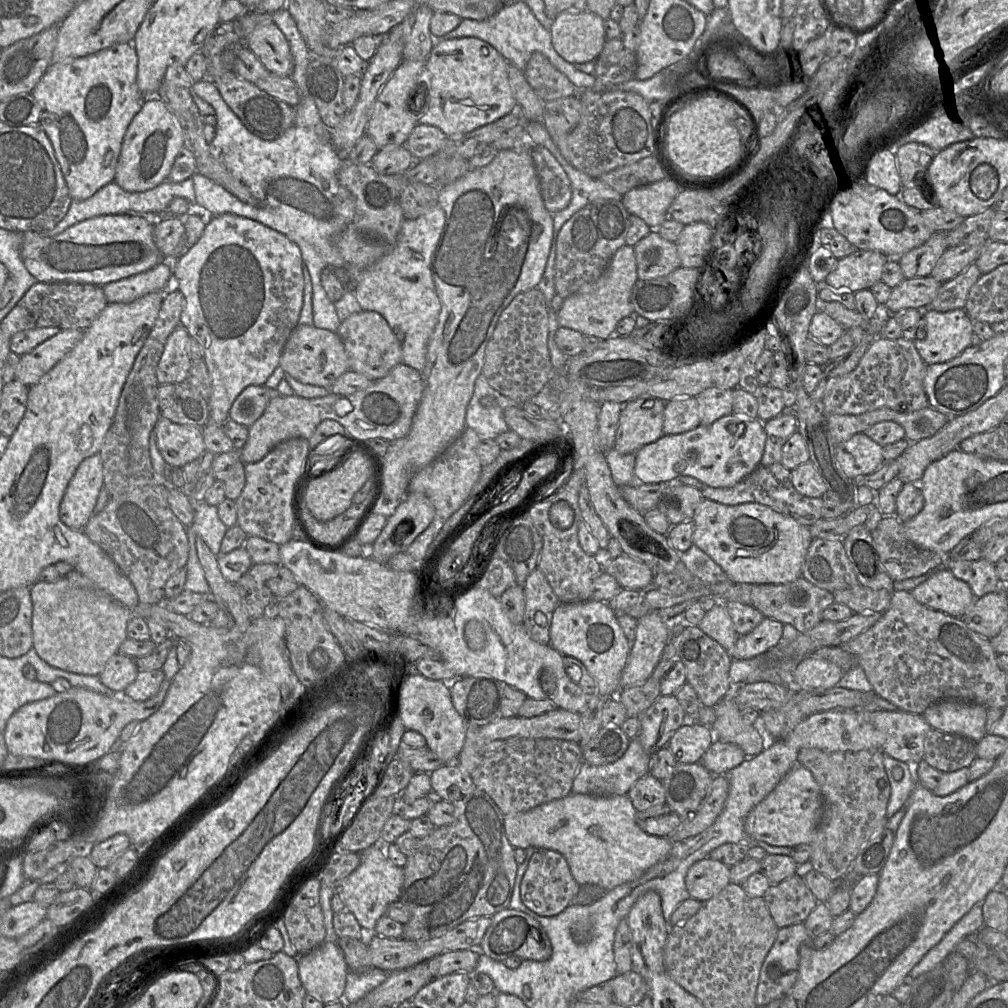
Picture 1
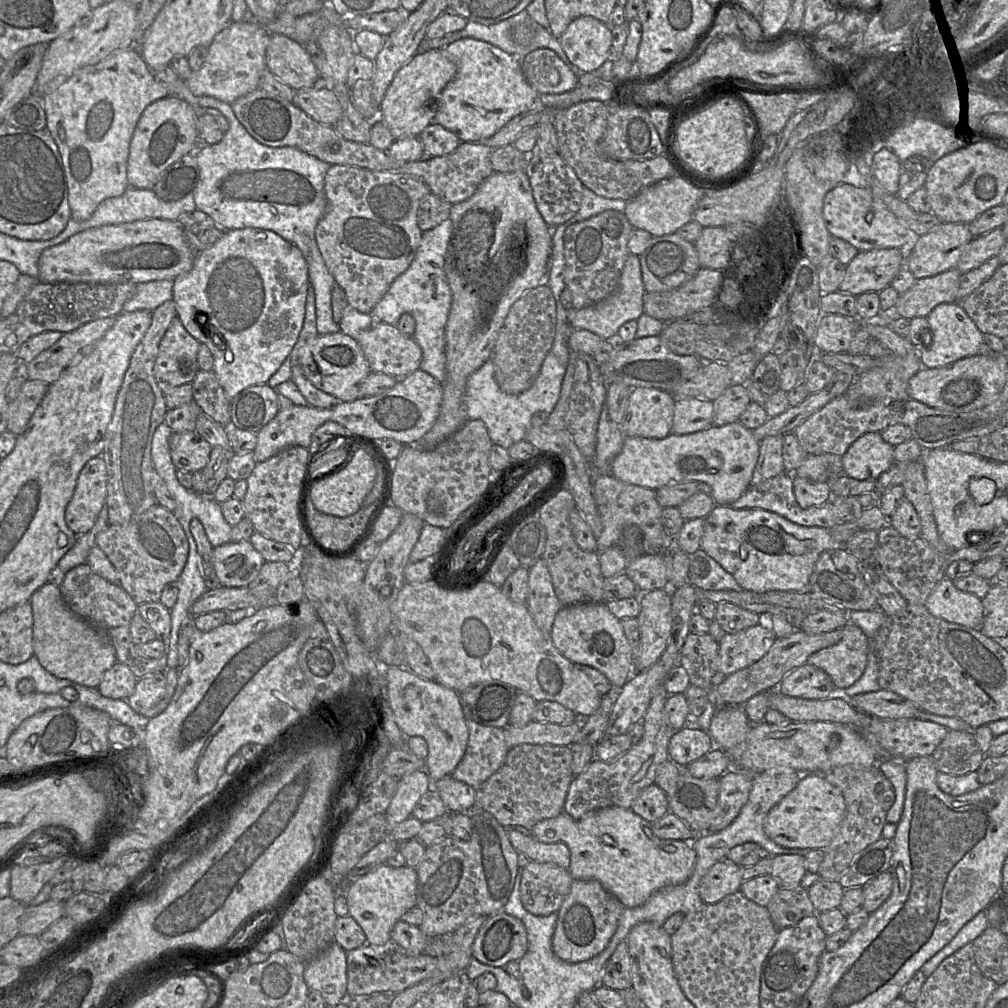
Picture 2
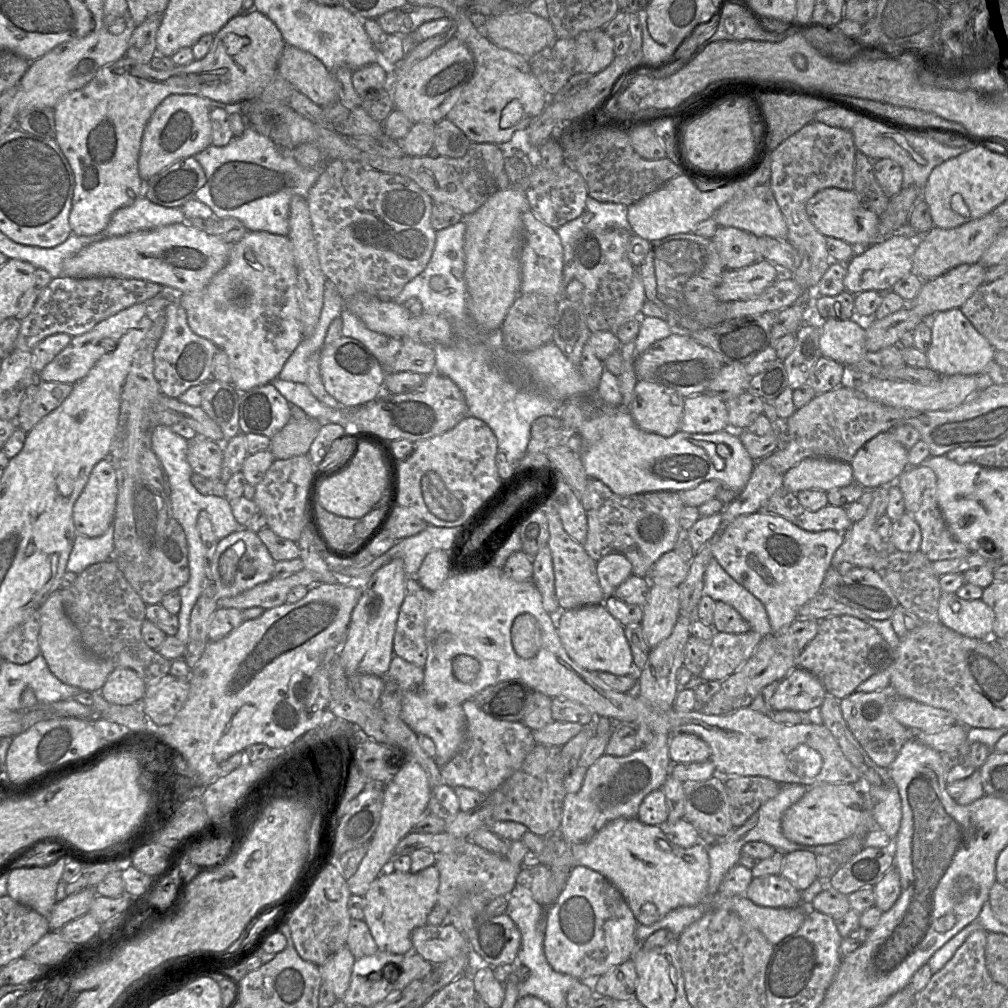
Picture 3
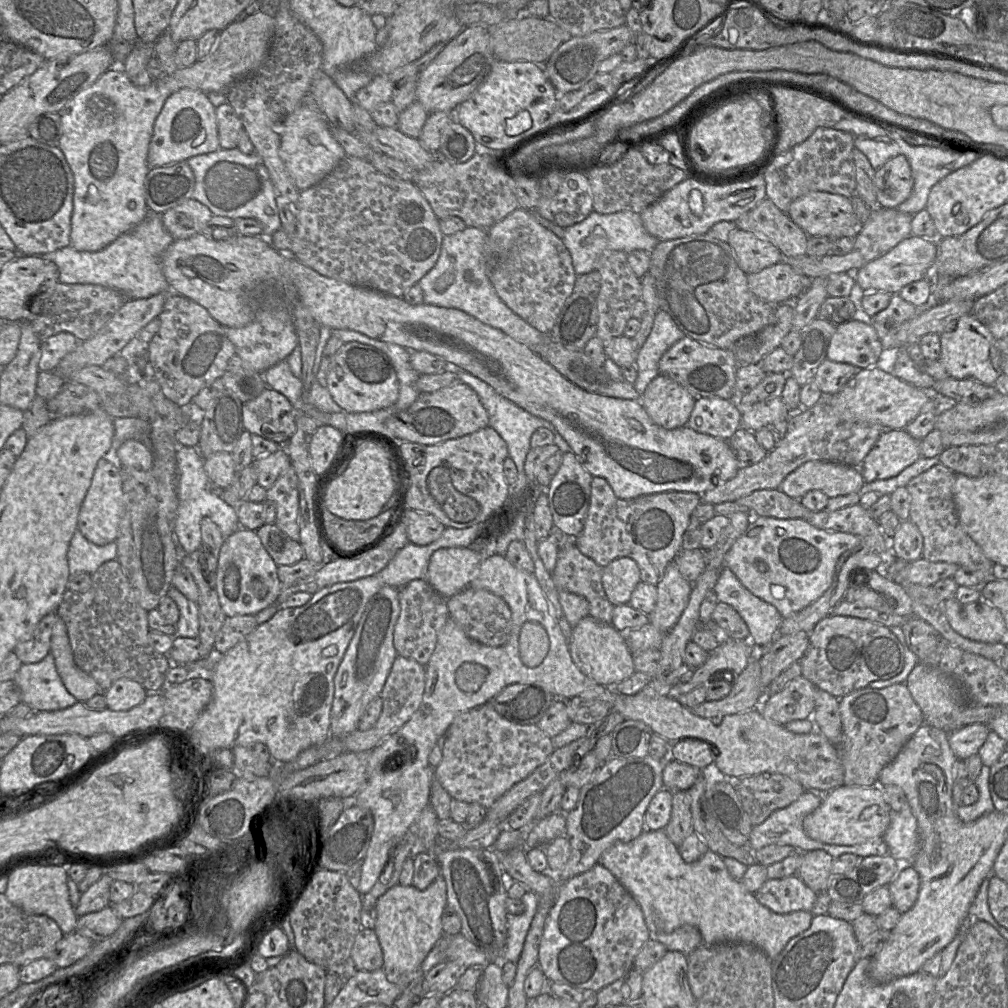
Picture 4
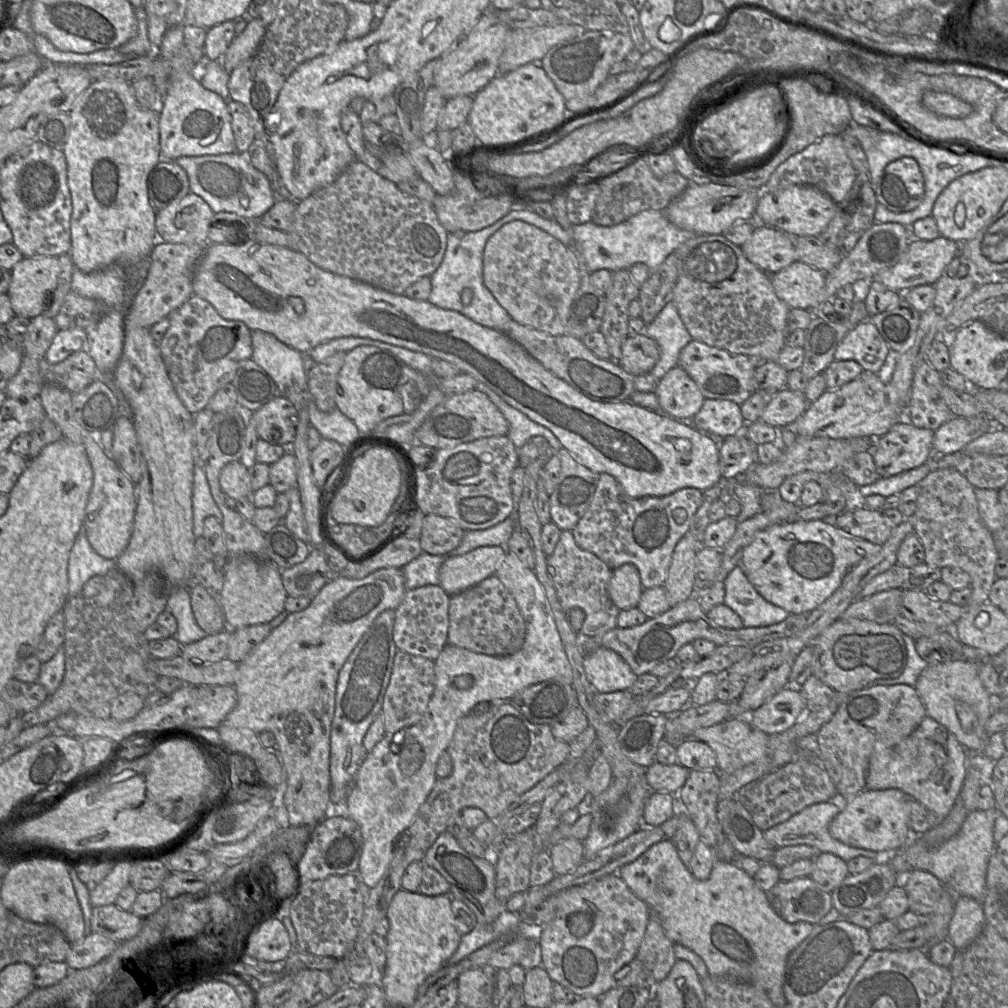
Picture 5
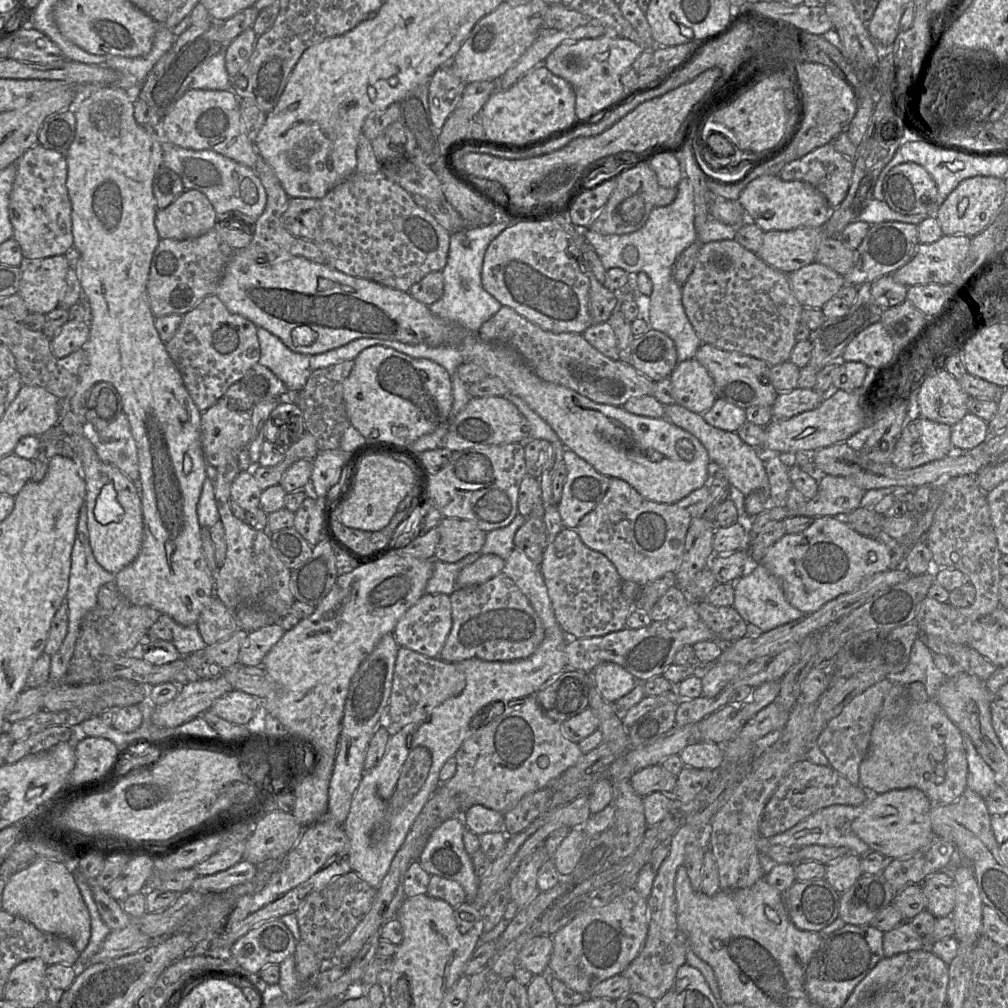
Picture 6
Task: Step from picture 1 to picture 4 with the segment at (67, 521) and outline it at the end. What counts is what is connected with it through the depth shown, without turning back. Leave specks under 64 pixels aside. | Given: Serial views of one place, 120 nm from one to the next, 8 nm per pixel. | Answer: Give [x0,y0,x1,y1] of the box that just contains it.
[78,458,124,546]

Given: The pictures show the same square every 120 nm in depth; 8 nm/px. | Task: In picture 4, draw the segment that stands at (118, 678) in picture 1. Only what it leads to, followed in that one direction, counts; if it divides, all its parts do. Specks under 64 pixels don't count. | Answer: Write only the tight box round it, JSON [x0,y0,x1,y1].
[104,678,149,711]

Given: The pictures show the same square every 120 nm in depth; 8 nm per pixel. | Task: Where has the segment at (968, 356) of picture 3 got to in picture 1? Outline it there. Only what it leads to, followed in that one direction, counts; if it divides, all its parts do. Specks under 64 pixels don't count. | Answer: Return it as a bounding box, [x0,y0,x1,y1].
[913,309,974,365]

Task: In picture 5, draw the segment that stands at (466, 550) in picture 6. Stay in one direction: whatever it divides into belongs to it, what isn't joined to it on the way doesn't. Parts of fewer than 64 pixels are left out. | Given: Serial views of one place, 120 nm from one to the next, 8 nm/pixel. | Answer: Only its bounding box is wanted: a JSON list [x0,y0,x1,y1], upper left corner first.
[419,514,464,555]

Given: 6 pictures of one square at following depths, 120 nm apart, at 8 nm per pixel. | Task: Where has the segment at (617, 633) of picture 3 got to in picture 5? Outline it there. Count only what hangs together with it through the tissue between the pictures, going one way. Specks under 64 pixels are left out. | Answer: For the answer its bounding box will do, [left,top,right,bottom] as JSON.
[583,647,637,693]

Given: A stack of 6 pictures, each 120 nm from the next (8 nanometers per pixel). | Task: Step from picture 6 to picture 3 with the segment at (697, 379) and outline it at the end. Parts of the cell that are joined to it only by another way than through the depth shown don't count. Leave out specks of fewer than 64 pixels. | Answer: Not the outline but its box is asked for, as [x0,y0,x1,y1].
[629,380,684,437]

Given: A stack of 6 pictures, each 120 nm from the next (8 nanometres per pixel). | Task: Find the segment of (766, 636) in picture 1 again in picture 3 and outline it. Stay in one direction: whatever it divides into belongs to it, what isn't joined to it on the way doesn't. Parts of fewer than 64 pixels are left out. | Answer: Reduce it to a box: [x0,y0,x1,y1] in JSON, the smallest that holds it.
[699,631,763,681]

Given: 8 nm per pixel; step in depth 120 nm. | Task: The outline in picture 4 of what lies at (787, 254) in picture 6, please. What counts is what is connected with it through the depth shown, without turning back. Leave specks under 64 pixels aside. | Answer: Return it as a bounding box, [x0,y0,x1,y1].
[727,228,782,275]

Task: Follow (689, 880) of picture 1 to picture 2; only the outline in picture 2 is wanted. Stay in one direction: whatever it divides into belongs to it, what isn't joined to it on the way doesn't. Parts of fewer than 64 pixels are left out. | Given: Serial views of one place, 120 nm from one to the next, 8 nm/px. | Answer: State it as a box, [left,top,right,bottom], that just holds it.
[699,860,743,904]

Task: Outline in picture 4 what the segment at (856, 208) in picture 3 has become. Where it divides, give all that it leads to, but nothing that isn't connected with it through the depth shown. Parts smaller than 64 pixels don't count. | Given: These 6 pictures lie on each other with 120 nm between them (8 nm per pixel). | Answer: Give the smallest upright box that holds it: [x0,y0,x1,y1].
[787,191,861,237]

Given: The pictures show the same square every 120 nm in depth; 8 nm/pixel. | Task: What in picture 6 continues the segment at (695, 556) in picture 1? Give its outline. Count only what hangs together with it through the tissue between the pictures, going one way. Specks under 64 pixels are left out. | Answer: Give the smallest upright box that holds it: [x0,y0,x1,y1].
[732,563,804,632]

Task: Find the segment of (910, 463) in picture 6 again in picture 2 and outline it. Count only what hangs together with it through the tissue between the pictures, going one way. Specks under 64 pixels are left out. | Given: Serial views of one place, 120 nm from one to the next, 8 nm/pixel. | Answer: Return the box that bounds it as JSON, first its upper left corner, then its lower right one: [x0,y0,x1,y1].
[841,432,894,480]

